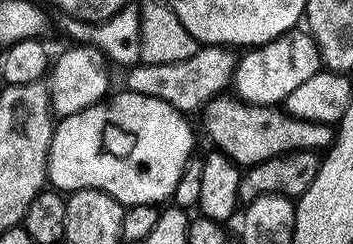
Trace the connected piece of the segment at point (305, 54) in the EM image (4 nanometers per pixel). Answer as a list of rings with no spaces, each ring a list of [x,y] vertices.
[[[294,29],[265,47],[246,50],[238,62],[231,87],[236,98],[250,103],[252,107],[277,107],[322,70],[321,54],[313,36],[308,30]]]

